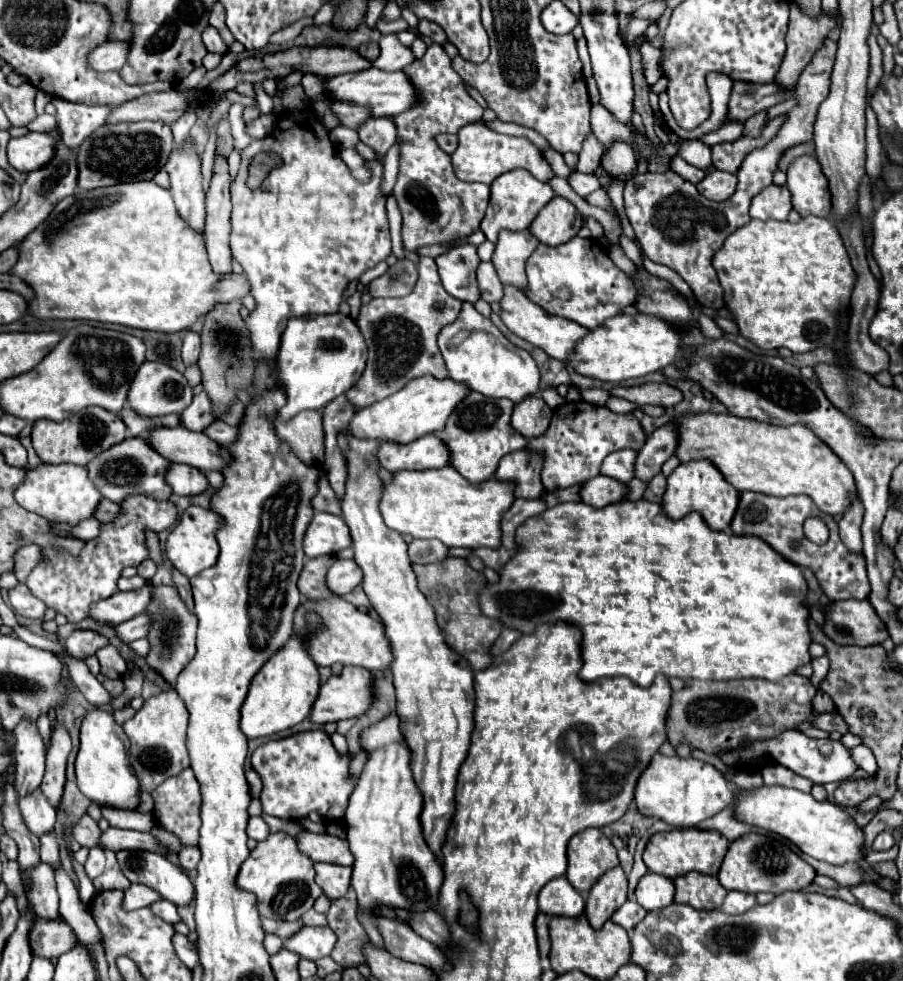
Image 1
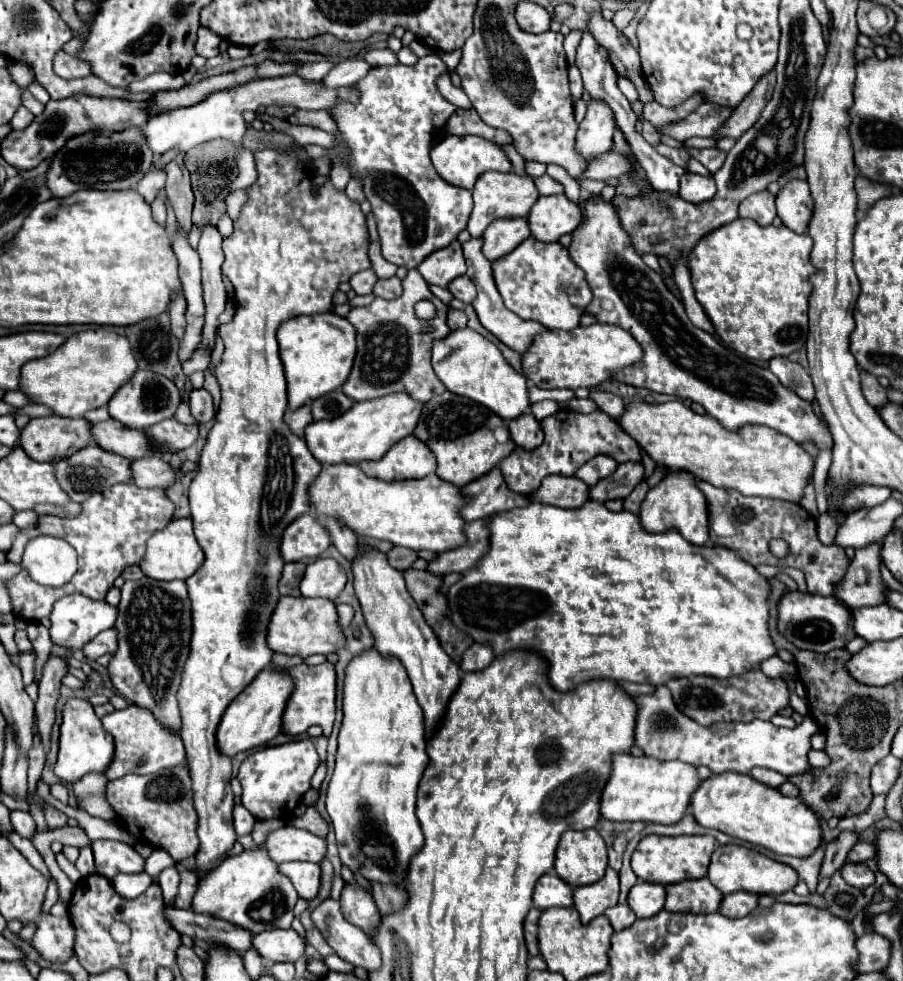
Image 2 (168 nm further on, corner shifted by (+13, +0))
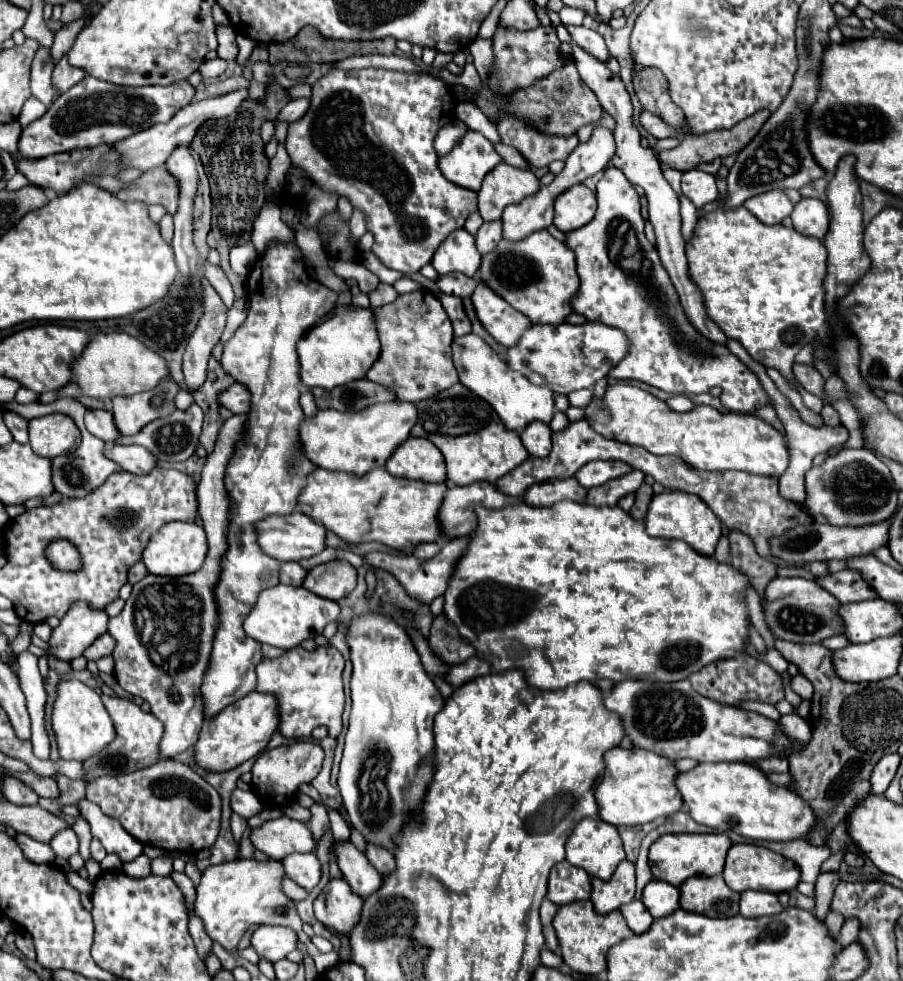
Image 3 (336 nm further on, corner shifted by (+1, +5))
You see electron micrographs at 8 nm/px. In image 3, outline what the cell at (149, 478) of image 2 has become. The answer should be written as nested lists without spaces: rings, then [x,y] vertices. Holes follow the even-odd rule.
[[[109,446],[105,452],[121,466],[121,470],[137,476],[145,476],[157,468],[157,460],[143,446]]]

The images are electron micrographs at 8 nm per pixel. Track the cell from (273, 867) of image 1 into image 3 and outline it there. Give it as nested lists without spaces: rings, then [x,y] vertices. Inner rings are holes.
[[[237,858],[237,860],[231,860],[231,862],[209,866],[201,874],[201,882],[197,886],[195,910],[197,910],[197,916],[201,916],[201,920],[205,924],[205,930],[211,936],[211,940],[219,942],[227,950],[237,950],[239,940],[243,938],[243,934],[249,928],[265,926],[265,924],[269,924],[269,926],[289,926],[289,928],[293,928],[295,932],[301,934],[301,918],[297,914],[295,900],[291,900],[281,888],[283,878],[285,878],[285,870],[283,870],[283,864],[279,860],[259,862],[259,860],[253,860],[253,858],[251,860]]]

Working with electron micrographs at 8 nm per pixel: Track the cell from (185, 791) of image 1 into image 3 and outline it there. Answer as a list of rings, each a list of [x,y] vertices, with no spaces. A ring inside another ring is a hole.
[[[171,758],[131,774],[93,778],[93,782],[87,782],[87,800],[97,804],[105,816],[117,818],[121,826],[143,844],[181,844],[157,846],[167,852],[193,854],[211,848],[219,834],[221,798],[217,790],[191,766]]]

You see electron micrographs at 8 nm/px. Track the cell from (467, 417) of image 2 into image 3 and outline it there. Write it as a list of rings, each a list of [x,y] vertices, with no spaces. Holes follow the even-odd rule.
[[[455,384],[449,390],[417,402],[419,420],[411,430],[411,436],[431,440],[445,456],[447,480],[457,486],[467,486],[477,480],[497,482],[503,474],[519,466],[529,452],[525,450],[519,432],[507,430],[499,414],[483,398],[475,398],[463,384]]]

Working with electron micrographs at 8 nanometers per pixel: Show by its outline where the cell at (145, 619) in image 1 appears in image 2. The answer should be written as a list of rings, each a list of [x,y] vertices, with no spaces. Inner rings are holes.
[[[107,629],[103,633],[99,633],[95,639],[91,639],[85,647],[83,647],[83,655],[93,661],[105,653],[115,653],[117,649],[117,631],[115,629]]]

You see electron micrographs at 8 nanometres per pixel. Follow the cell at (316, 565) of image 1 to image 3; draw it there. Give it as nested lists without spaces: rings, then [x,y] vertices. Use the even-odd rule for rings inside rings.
[[[283,562],[279,580],[281,580],[283,584],[301,586],[301,584],[303,584],[303,580],[305,580],[305,576],[307,576],[307,570],[305,570],[299,562]]]

